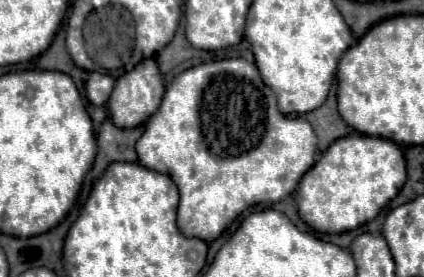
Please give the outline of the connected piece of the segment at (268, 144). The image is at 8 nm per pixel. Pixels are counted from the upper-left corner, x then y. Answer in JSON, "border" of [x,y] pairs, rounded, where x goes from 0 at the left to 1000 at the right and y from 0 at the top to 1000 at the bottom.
{"border":[[[531,209],[531,217],[469,231],[469,238],[455,238],[455,245],[436,253],[436,260],[427,260],[417,282],[408,282],[408,296],[399,303],[399,318],[394,318],[394,332],[384,347],[384,368],[380,368],[375,397],[347,433],[342,477],[323,505],[328,592],[342,599],[342,606],[356,606],[366,621],[394,628],[422,679],[422,700],[427,700],[422,758],[417,758],[417,816],[422,816],[422,830],[436,852],[460,852],[460,859],[474,859],[483,874],[507,866],[578,751],[587,751],[587,744],[597,744],[606,729],[658,729],[672,708],[682,708],[700,679],[710,635],[738,599],[743,542],[748,542],[748,491],[743,491],[733,448],[719,426],[710,426],[710,419],[686,426],[686,419],[663,412],[658,390],[653,390],[653,354],[649,354],[644,325],[634,310],[625,310],[625,296],[616,289],[616,267],[606,260],[606,238],[597,224],[583,224],[578,209]]]}

